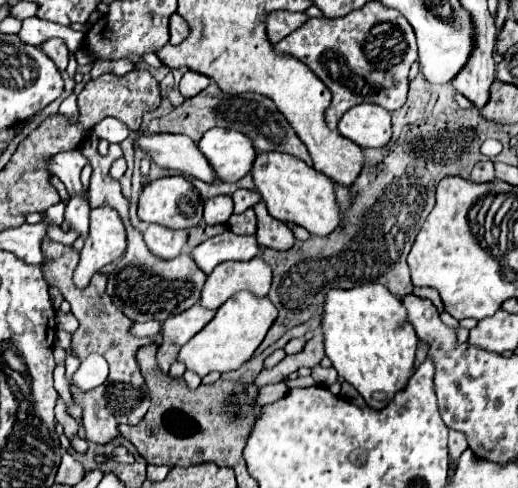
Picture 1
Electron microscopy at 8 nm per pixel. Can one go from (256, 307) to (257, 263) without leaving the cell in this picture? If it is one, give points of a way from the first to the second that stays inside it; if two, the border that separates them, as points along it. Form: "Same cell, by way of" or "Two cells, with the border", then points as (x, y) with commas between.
Two cells, with the border (216, 311), (217, 308), (220, 308), (237, 292), (247, 291), (259, 298), (267, 297)

